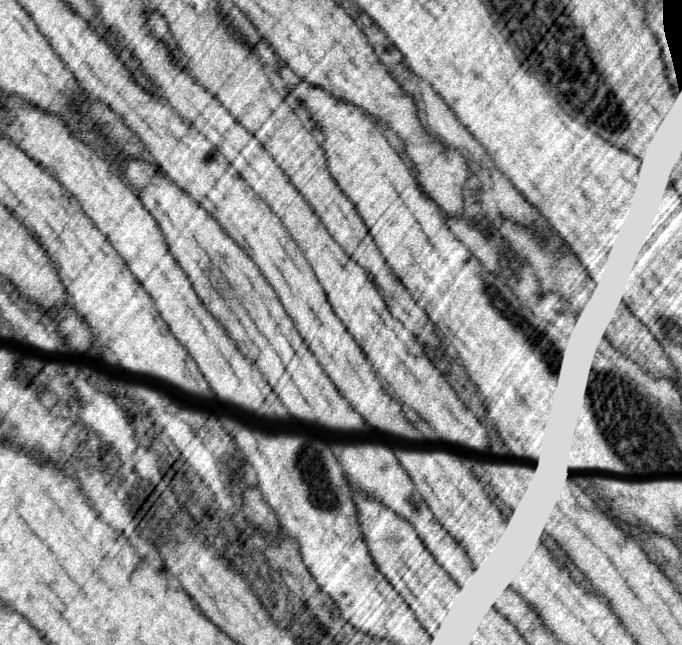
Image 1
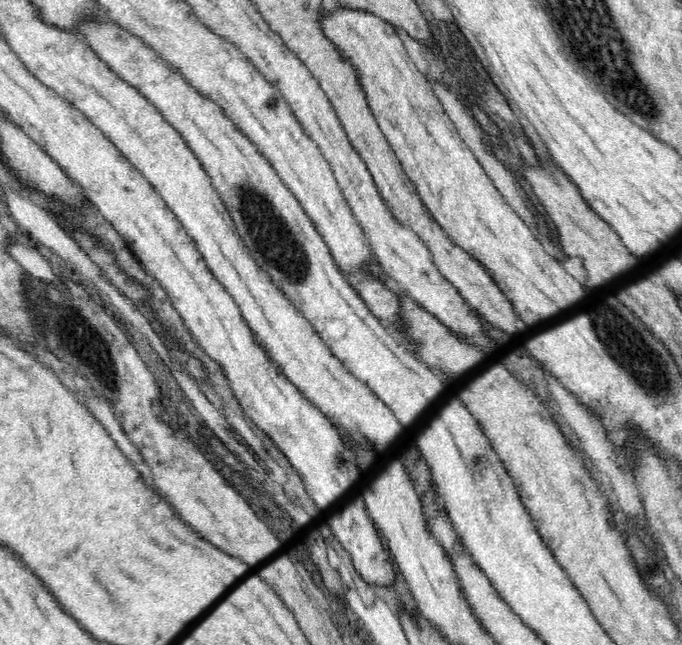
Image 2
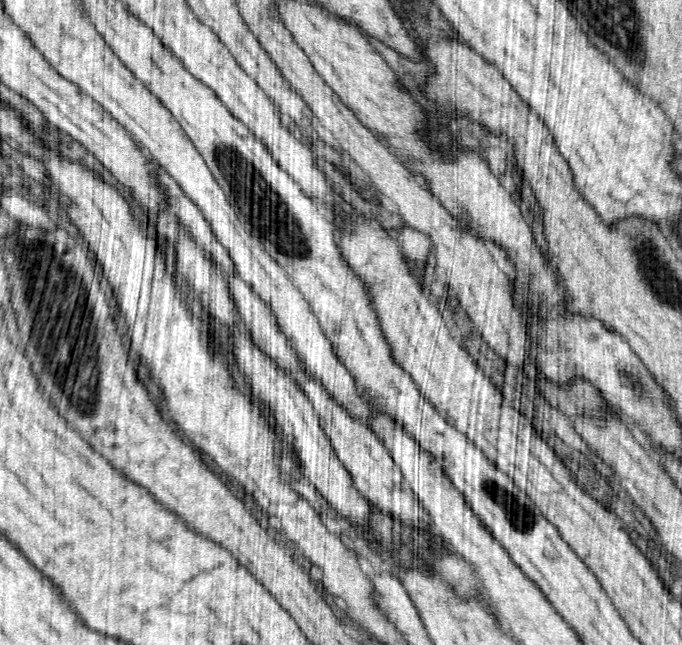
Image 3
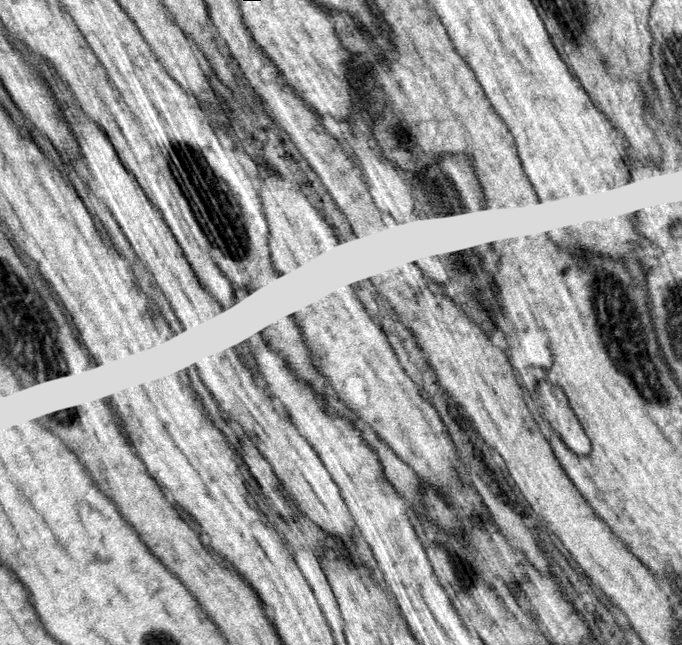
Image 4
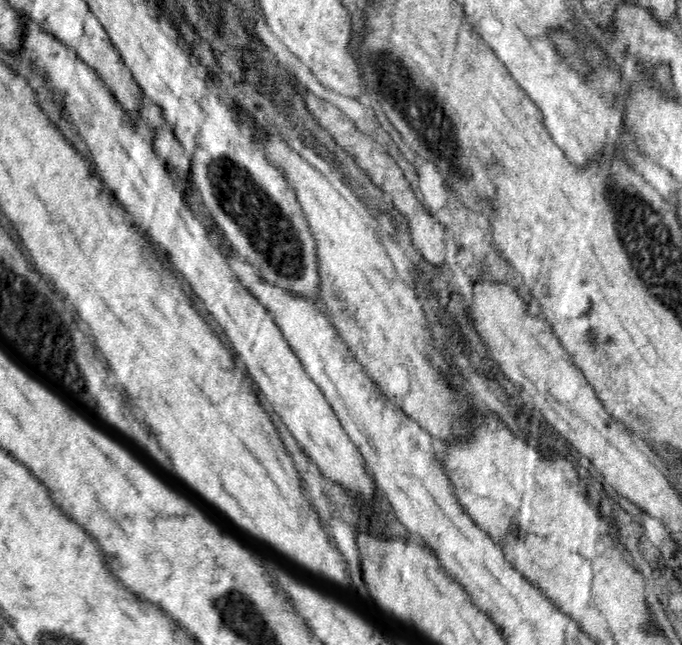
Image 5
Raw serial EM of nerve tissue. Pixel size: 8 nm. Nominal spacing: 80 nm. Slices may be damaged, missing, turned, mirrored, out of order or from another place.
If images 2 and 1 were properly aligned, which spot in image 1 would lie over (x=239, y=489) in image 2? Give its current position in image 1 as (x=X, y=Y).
(x=198, y=504)

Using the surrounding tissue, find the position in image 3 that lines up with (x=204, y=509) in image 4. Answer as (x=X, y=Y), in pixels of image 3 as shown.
(x=254, y=484)

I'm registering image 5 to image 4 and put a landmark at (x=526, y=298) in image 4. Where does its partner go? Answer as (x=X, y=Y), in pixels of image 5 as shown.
(x=562, y=246)

